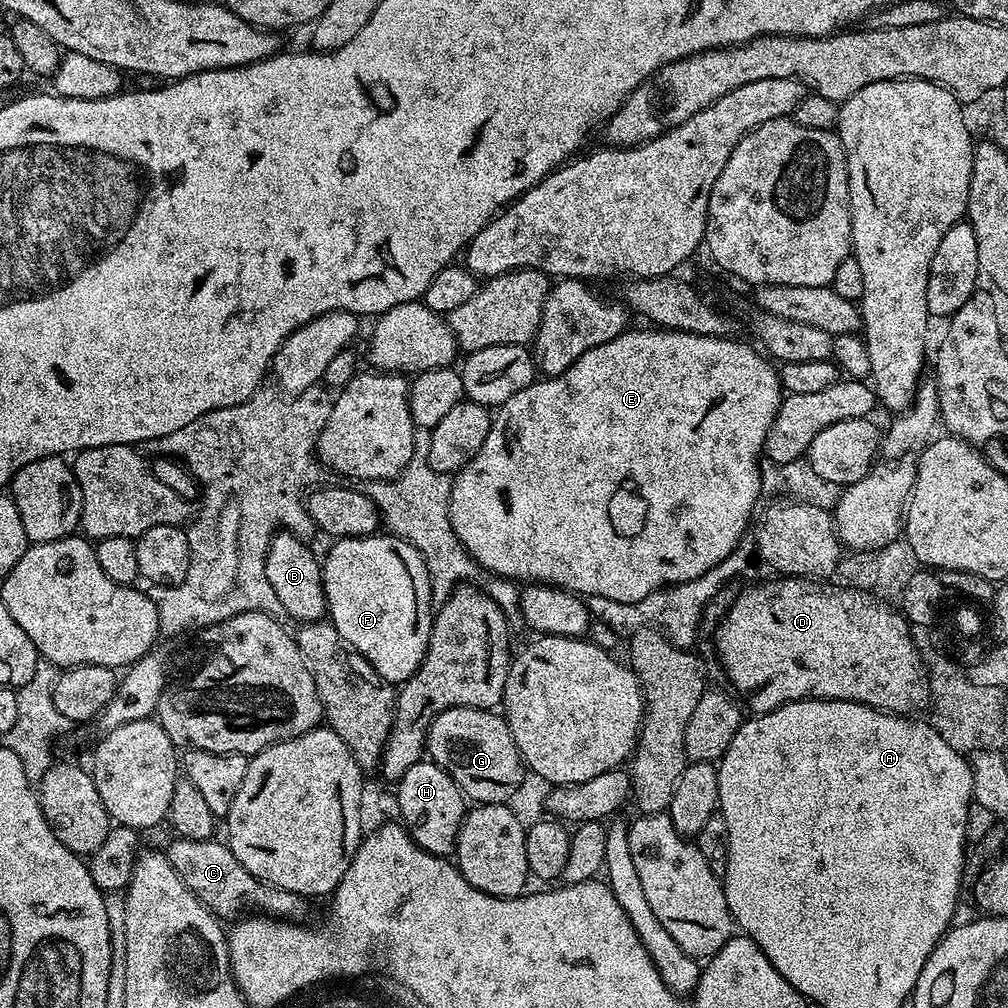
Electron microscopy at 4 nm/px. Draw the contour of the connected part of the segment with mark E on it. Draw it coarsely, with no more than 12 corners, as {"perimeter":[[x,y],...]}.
{"perimeter":[[644,326],[495,409],[485,573],[638,602],[745,539],[780,377]]}

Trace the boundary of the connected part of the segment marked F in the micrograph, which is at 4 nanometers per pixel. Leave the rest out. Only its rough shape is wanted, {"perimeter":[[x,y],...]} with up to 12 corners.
{"perimeter":[[391,534],[322,556],[330,623],[381,678],[420,669],[428,568]]}

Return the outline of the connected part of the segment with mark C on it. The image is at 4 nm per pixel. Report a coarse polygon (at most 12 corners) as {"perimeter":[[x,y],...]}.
{"perimeter":[[173,839],[174,873],[221,921],[301,919],[305,897],[252,876],[219,839]]}

